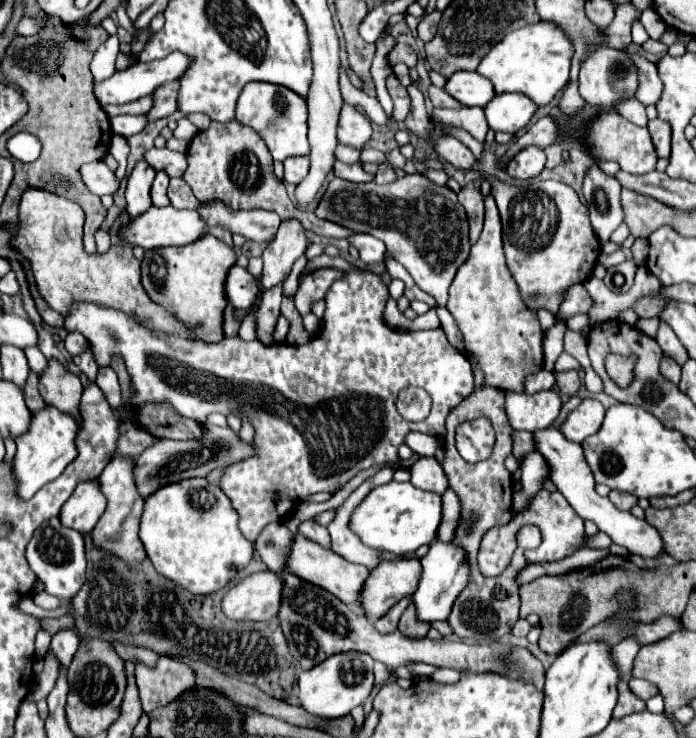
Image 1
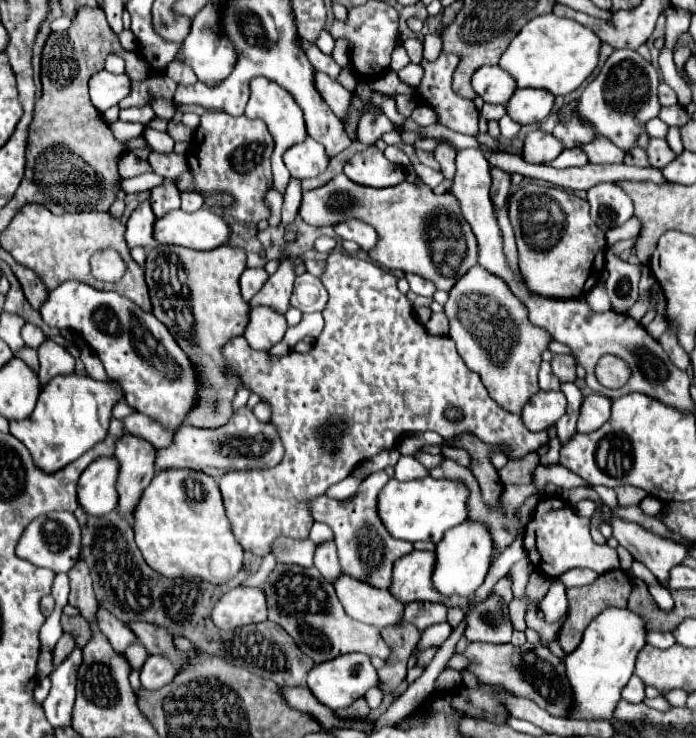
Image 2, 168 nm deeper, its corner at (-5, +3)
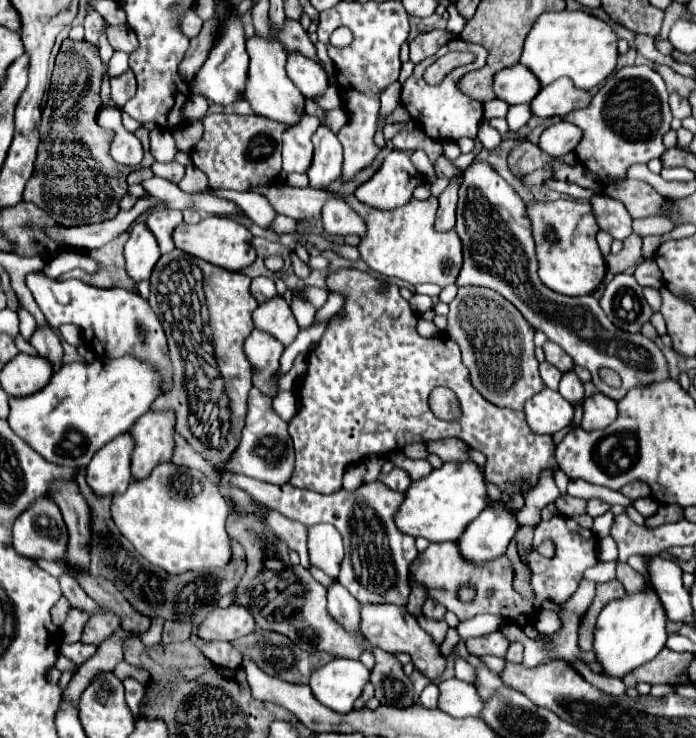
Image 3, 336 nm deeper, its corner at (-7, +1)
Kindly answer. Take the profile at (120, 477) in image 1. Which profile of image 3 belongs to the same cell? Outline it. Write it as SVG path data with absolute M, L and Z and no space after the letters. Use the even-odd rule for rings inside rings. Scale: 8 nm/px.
M149 410L135 422L135 428L131 428L129 432L131 436L135 436L135 452L131 458L133 478L139 480L143 476L149 476L155 464L171 460L175 448L173 410L163 410L163 412Z

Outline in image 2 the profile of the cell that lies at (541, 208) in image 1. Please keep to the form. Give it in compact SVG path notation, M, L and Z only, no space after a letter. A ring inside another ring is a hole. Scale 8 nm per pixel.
M531 182L507 198L509 220L517 238L519 268L531 292L547 298L587 296L605 268L605 232L589 216L589 202L545 182Z

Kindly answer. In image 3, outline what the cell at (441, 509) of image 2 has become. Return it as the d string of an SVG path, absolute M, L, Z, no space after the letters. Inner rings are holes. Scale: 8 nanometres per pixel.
M445 462L429 476L411 482L401 504L395 524L403 534L423 536L429 542L455 542L465 532L467 524L487 508L487 486L483 468L475 462Z

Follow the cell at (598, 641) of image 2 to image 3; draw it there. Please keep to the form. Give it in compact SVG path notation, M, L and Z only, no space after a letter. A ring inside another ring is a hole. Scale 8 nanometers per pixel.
M645 584L643 592L625 594L621 598L611 600L597 618L595 644L593 644L597 660L603 666L605 674L623 678L633 668L653 660L667 642L665 626L667 626L665 608L651 584Z

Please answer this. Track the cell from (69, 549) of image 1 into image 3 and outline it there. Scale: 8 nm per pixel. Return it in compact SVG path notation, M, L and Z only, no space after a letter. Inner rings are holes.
M47 496L37 498L31 502L31 506L17 516L13 524L13 546L19 554L35 560L35 558L47 558L47 560L59 560L67 552L67 526L63 522L63 516L59 512L59 506L51 502Z

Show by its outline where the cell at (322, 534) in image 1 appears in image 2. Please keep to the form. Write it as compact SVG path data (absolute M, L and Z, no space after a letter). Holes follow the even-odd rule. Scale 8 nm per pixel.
M333 540L323 542L323 544L317 546L317 550L315 550L315 568L321 570L321 574L325 578L329 578L329 582L333 582L337 578L337 574L341 572L339 558L337 558L337 548L333 546Z

